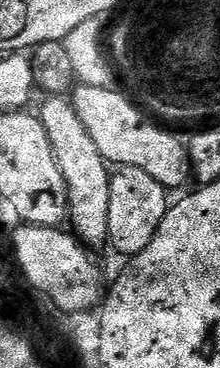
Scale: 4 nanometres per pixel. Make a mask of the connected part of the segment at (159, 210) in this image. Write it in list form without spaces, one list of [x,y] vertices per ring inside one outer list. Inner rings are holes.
[[[116,167],[111,172],[109,186],[109,230],[107,239],[110,247],[115,247],[126,258],[134,258],[149,242],[153,242],[153,234],[161,226],[169,207],[168,189],[153,178],[153,174],[145,174],[140,168]]]

